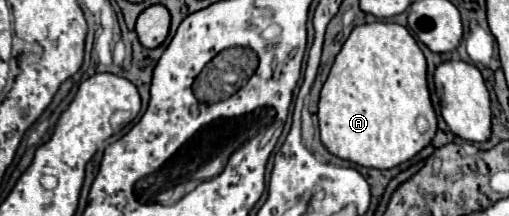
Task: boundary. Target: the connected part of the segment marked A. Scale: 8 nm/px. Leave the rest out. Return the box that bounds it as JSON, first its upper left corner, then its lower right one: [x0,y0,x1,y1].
[318,21,438,169]

